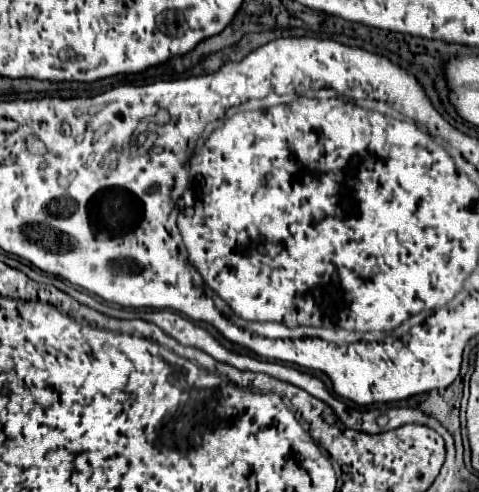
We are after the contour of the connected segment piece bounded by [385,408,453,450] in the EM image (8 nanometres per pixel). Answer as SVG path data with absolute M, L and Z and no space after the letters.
M387 408L385 430L393 430L393 428L399 428L399 426L407 426L407 424L419 424L419 426L433 428L445 440L445 448L453 450L453 436L435 418L423 414L421 410L415 410L415 408Z

